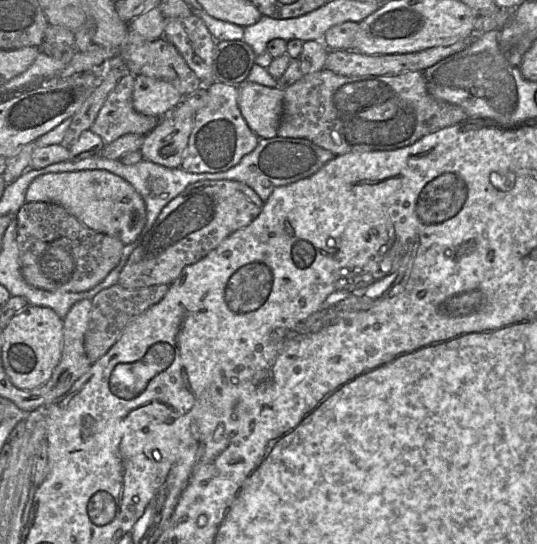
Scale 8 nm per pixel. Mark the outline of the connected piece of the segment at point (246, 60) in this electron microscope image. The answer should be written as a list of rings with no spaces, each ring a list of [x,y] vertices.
[[[243,40],[216,41],[213,52],[213,81],[238,86],[255,63],[256,54]]]

